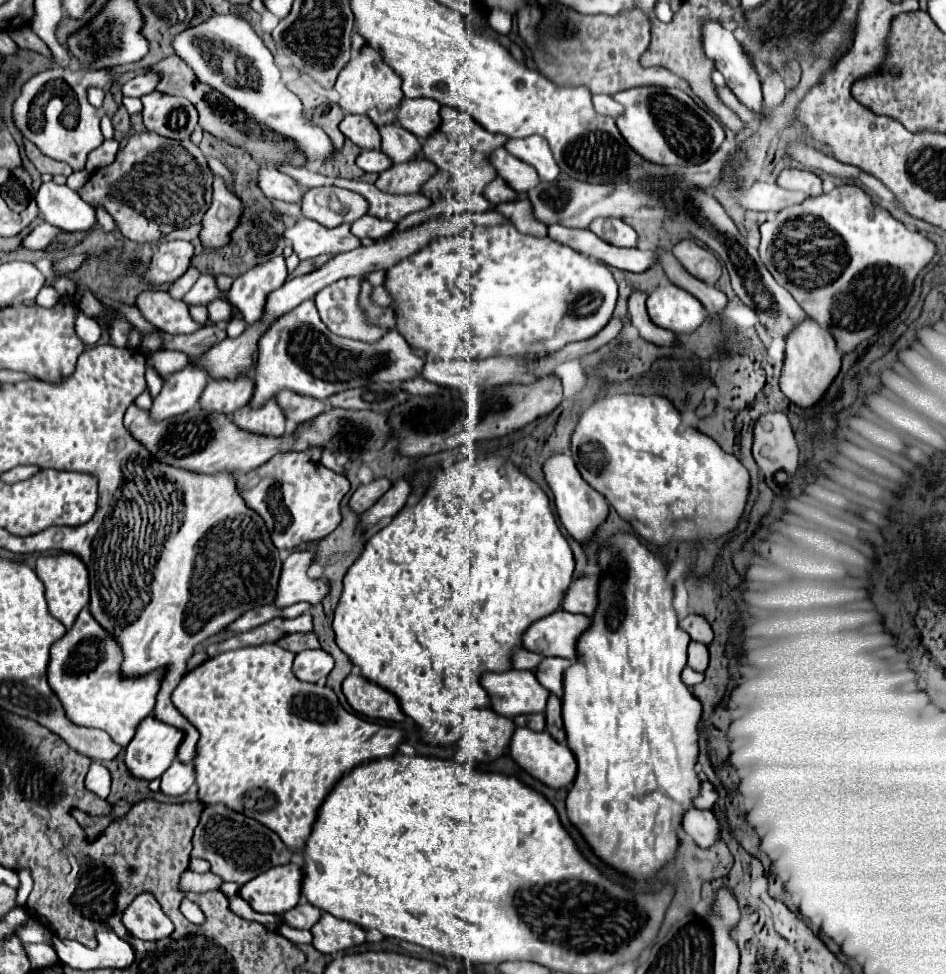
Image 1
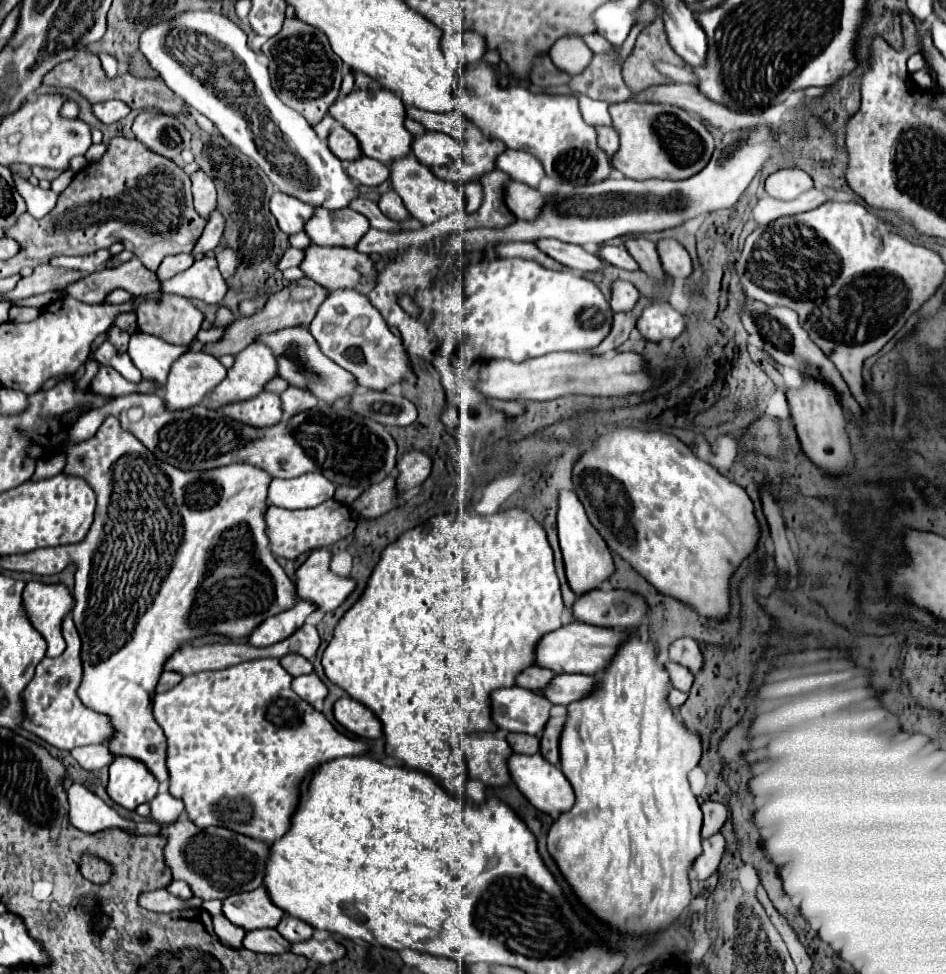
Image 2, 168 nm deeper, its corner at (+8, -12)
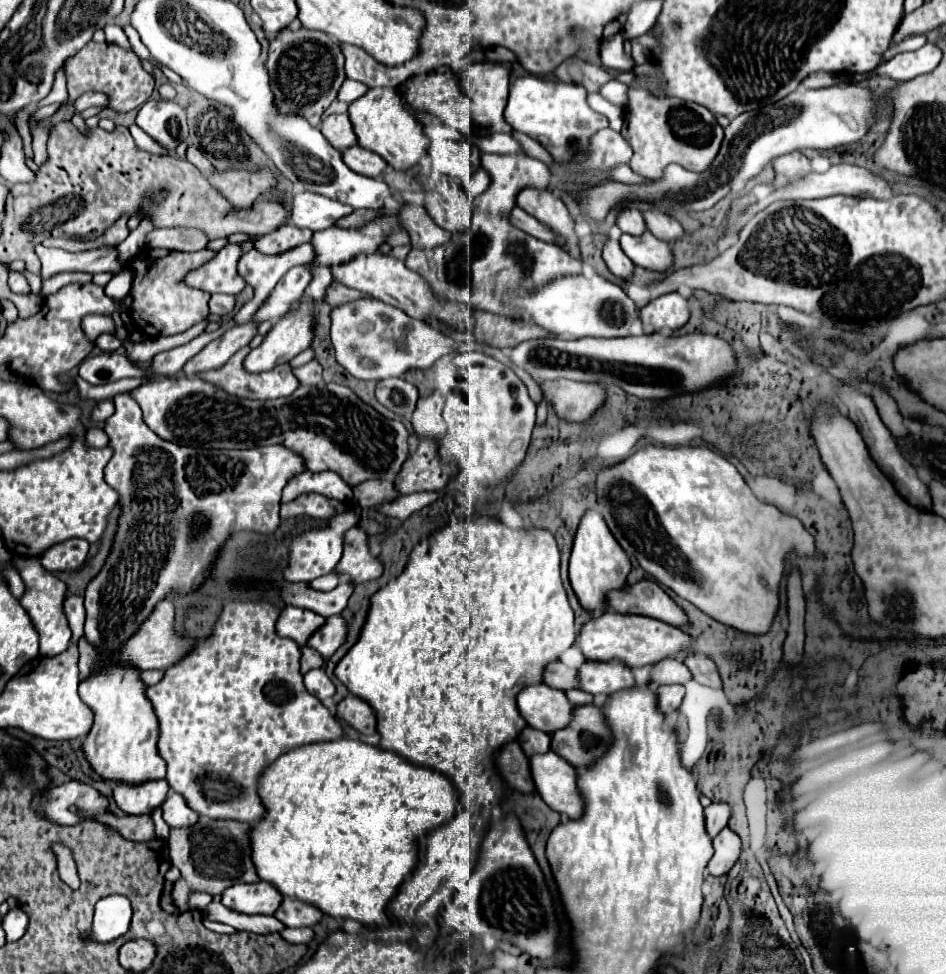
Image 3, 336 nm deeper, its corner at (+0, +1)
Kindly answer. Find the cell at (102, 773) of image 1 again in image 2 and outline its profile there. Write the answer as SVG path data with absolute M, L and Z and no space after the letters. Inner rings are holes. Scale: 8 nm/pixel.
M74 783L68 789L70 799L70 823L86 833L96 833L108 827L122 827L132 833L156 833L156 823L130 823L110 809L98 795L88 791L82 783Z

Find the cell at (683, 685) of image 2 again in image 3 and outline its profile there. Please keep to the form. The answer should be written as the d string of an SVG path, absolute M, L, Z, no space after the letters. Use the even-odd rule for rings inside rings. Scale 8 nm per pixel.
M664 660L652 666L650 670L650 682L654 686L662 684L686 684L692 680L690 670L684 666L682 660Z

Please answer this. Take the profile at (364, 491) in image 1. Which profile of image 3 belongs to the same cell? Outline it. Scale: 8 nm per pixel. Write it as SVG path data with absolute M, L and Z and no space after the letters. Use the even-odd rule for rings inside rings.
M424 438L410 460L402 466L402 472L396 476L396 490L400 494L414 494L414 492L430 492L442 490L446 482L454 474L454 466L446 464L438 456L438 440Z

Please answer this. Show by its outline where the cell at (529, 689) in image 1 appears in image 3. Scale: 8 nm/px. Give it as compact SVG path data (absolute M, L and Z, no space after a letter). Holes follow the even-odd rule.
M536 684L524 688L518 696L518 710L536 730L552 734L570 724L574 704L562 690L554 690L546 684Z

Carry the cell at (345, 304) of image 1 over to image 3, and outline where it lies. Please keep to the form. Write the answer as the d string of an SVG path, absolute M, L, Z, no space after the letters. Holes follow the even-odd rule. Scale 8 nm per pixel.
M376 298L356 300L332 310L332 344L336 362L354 378L384 380L402 376L412 368L430 368L440 356L455 351L455 341L426 322L414 320L400 308L388 306Z

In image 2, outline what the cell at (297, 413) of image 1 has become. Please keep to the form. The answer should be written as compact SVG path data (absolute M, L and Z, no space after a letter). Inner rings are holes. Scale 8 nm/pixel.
M288 387L280 395L280 399L282 399L284 417L290 417L292 413L300 413L300 411L306 411L318 405L316 399L312 399L312 395L308 395L306 391L296 391L296 387Z

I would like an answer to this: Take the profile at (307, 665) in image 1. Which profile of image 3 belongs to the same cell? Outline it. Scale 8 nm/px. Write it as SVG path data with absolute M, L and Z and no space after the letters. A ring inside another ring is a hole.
M316 668L316 670L310 670L306 676L304 676L304 684L306 684L306 690L310 694L314 694L318 700L326 700L326 698L332 698L334 696L334 684L330 682L330 678L326 676L326 672L322 668Z

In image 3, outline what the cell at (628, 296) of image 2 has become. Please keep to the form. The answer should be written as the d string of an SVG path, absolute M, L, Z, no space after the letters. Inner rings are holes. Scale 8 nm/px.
M608 238L604 248L602 248L602 258L608 266L608 270L612 274L616 274L618 278L622 280L628 280L632 276L632 270L634 270L634 264L630 262L630 258L622 252L620 248L620 242L616 238Z

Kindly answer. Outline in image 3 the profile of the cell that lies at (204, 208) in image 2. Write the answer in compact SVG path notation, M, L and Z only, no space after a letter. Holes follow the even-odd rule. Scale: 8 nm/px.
M188 146L188 150L186 150L186 158L188 158L188 162L192 162L198 170L202 170L204 174L210 174L212 170L214 170L214 166L208 162L208 158L204 156L204 152L200 150L200 148L196 148L196 146Z

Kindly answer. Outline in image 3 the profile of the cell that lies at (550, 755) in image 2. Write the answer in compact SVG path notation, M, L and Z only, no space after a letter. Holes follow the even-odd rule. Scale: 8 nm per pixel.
M594 704L578 706L574 710L572 722L566 728L552 734L552 752L562 756L574 768L590 768L596 760L600 760L608 752L610 746L612 746L612 730L606 724L604 712Z

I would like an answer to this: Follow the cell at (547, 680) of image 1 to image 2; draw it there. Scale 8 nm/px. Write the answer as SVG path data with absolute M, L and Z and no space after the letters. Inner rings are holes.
M556 675L544 689L542 695L552 705L568 705L574 699L580 699L580 695L588 695L596 683L596 677L592 675Z

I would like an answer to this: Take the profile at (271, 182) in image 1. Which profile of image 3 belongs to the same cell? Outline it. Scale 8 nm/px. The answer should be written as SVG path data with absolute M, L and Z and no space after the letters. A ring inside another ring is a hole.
M298 192L292 198L290 222L298 228L308 228L316 232L334 226L340 218L350 216L352 212L354 212L352 206L340 204L326 196L312 192Z

